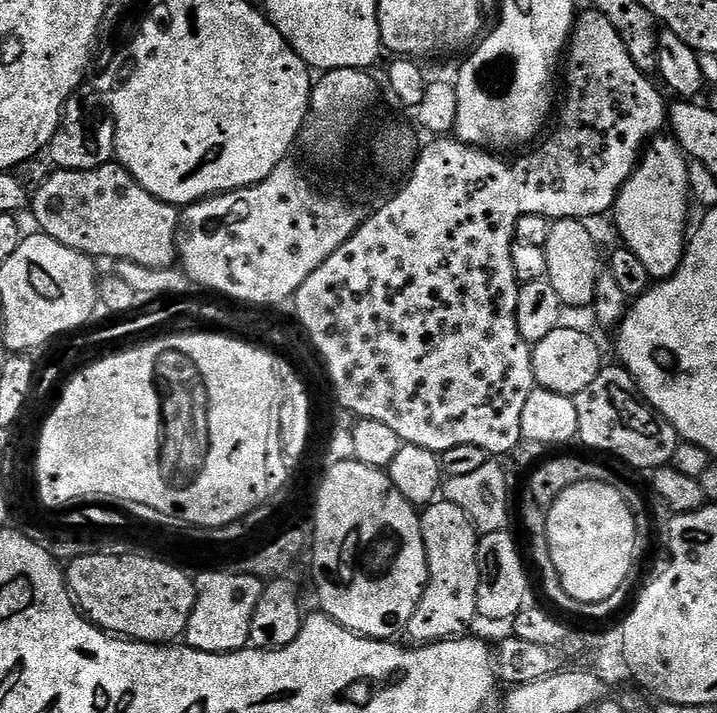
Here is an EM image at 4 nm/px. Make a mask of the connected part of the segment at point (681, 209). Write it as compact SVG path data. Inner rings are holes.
M656 138L647 145L646 151L643 153L642 159L636 169L633 172L631 178L620 187L620 193L616 199L614 205L614 217L616 216L616 228L620 231L623 247L634 250L634 254L638 254L638 259L646 265L646 270L650 270L653 281L659 282L667 280L669 276L675 274L680 269L680 263L684 257L684 249L686 247L686 241L690 236L690 224L688 228L688 202L690 203L690 189L688 183L688 170L689 170L689 157L686 155L684 149L676 142L675 139L667 138L668 140L660 140Z

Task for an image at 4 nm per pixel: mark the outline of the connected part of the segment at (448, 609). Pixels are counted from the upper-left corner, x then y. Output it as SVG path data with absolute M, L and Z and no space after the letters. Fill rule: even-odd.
M443 498L427 505L419 513L420 529L428 559L428 581L422 598L414 610L406 629L411 643L416 646L437 644L440 640L465 635L468 623L478 613L478 546L480 541L470 518L458 506Z

